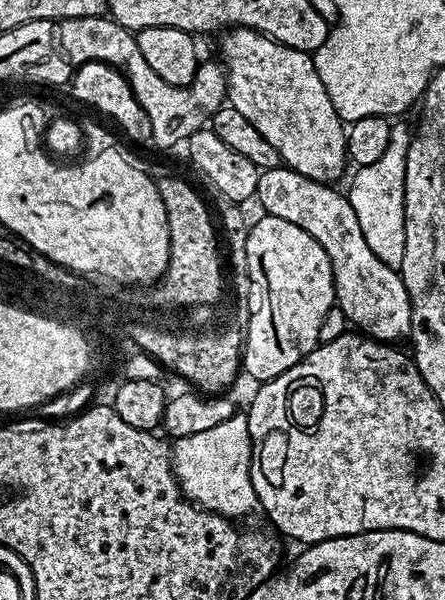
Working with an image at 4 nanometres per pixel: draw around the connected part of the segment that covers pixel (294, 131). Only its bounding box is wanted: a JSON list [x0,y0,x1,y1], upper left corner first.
[219,29,349,183]

